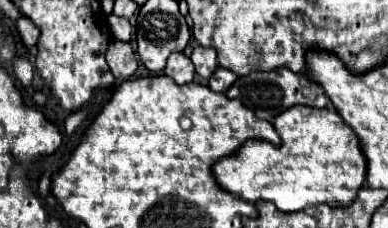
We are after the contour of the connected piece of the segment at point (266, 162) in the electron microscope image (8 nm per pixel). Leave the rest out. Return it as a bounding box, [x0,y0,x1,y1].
[213,106,365,212]

